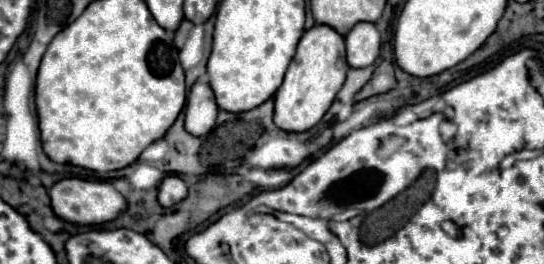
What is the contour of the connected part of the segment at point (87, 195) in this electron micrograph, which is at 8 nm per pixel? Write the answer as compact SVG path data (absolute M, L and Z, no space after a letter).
M64 178L64 180L56 182L48 190L48 194L50 194L52 210L56 212L56 216L60 216L66 222L82 224L82 226L114 220L126 208L124 196L120 192L116 192L108 182L100 182L100 180L90 182L90 180L82 180L82 178Z

